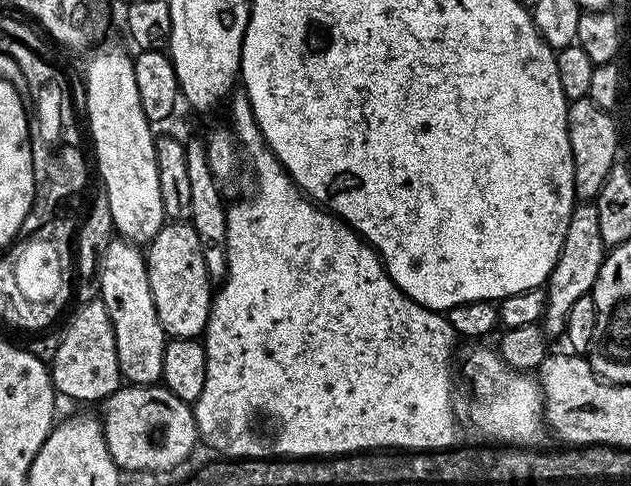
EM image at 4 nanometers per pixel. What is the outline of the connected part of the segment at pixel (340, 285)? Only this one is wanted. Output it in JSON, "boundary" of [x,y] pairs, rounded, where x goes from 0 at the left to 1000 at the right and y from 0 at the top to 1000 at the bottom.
{"boundary":[[[376,191],[368,198],[366,210],[361,214],[363,228],[369,235],[368,276],[372,280],[377,296],[385,305],[385,319],[395,325],[395,335],[401,342],[401,352],[407,358],[407,395],[396,409],[388,409],[384,418],[365,424],[360,432],[360,488],[357,490],[357,519],[360,521],[360,562],[353,580],[342,593],[338,609],[338,626],[331,632],[331,658],[322,683],[322,704],[325,710],[325,733],[328,735],[328,784],[322,784],[322,809],[315,809],[312,827],[304,831],[306,856],[312,868],[312,893],[320,905],[325,903],[345,928],[345,938],[361,940],[365,944],[398,944],[414,940],[422,934],[420,920],[414,914],[410,897],[401,889],[401,868],[415,854],[420,862],[433,868],[433,879],[439,885],[439,897],[433,903],[433,920],[441,938],[445,940],[532,940],[537,936],[550,936],[555,932],[578,932],[586,924],[640,924],[642,928],[697,928],[710,924],[726,909],[724,903],[724,870],[727,879],[727,854],[718,848],[718,772],[721,780],[721,739],[718,747],[718,704],[721,691],[718,673],[712,665],[710,654],[704,646],[677,636],[670,628],[664,628],[651,611],[645,611],[631,595],[629,582],[620,568],[612,562],[610,545],[604,539],[604,527],[577,498],[564,475],[553,469],[548,459],[540,457],[532,442],[515,432],[513,426],[496,416],[483,395],[475,393],[464,377],[463,364],[448,348],[445,333],[439,329],[433,311],[414,284],[414,267],[407,263],[407,251],[401,239],[401,226],[395,214],[395,202],[387,191]]]}

